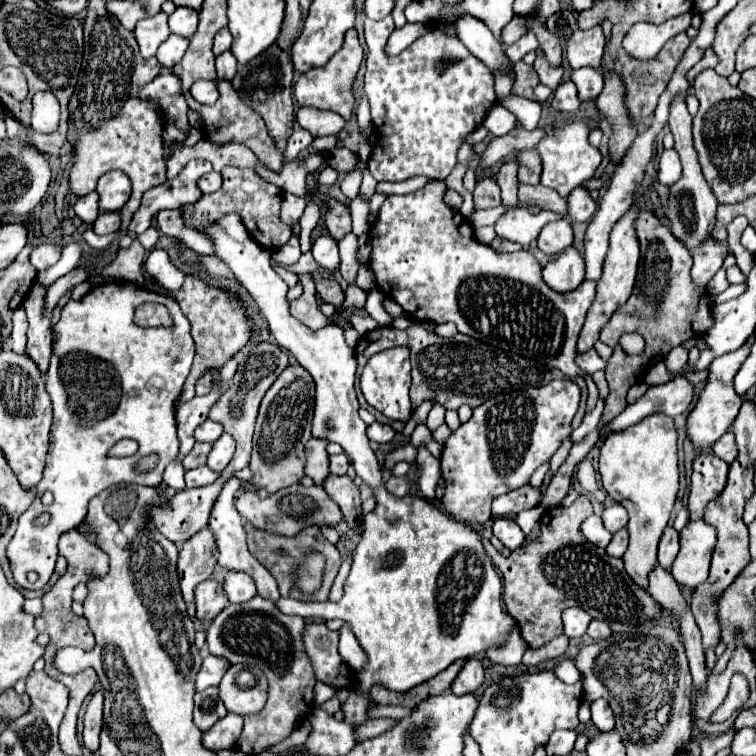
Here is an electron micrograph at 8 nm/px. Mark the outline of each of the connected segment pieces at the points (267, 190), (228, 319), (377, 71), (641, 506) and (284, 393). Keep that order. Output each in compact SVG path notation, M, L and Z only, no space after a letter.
M225 167L221 171L223 175L223 187L215 193L201 195L197 203L185 205L181 209L185 227L201 231L205 225L217 223L225 213L237 213L241 217L241 223L245 225L247 233L251 237L257 237L257 243L263 245L265 249L277 249L285 245L291 237L291 227L285 225L279 219L279 209L283 201L283 191L275 187L273 183L263 181L253 169L239 169L239 167Z
M191 275L185 277L183 289L175 291L173 297L179 303L185 317L189 319L191 335L195 339L195 363L191 367L187 381L185 381L183 393L177 401L177 405L181 405L195 395L195 381L199 375L203 375L203 371L223 367L237 351L243 349L243 345L251 337L251 321L245 317L241 301L237 301L237 297L233 293L219 289L219 287L211 287L205 281L195 279Z
M387 15L379 21L365 19L365 43L369 47L367 71L365 71L365 95L371 105L373 129L377 141L369 157L369 171L377 181L403 181L415 175L427 175L431 179L445 179L457 163L457 151L465 137L475 131L487 111L495 105L493 73L479 61L457 37L447 37L445 33L433 29L419 39L415 39L397 57L385 55L385 45L393 33L393 17Z
M655 413L635 423L635 427L607 435L601 445L599 473L607 495L621 503L629 513L627 531L631 541L623 561L631 579L645 589L647 575L657 565L657 545L663 529L669 523L669 515L679 491L677 431L673 419L663 413Z
M289 365L279 377L277 381L269 387L267 395L261 401L259 407L259 415L257 415L257 423L255 423L255 435L253 435L253 453L251 453L251 471L255 473L255 477L251 479L259 489L267 491L267 493L275 493L283 487L289 487L293 483L299 483L303 473L303 447L305 443L311 439L311 419L313 419L313 403L315 403L315 383L311 379L311 375L301 367L301 365Z

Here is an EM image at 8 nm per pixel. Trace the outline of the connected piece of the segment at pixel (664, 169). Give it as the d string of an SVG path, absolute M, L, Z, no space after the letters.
M665 149L659 159L659 183L665 187L671 187L681 175L681 163L675 149Z

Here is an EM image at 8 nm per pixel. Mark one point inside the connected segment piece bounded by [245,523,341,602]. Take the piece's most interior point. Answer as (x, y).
(280, 555)

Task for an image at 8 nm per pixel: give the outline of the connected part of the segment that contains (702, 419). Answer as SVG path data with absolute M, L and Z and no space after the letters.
M749 337L737 351L731 351L731 353L725 353L721 355L719 359L715 359L711 365L709 365L709 379L707 379L707 385L705 389L701 391L699 395L699 401L695 405L695 409L689 413L687 417L687 435L695 447L695 453L699 451L711 451L711 447L715 445L715 441L729 431L731 423L735 421L737 413L739 413L739 407L741 407L741 397L735 393L733 389L733 377L735 373L739 371L739 367L743 365L743 361L749 357L749 349L753 345L753 337Z

